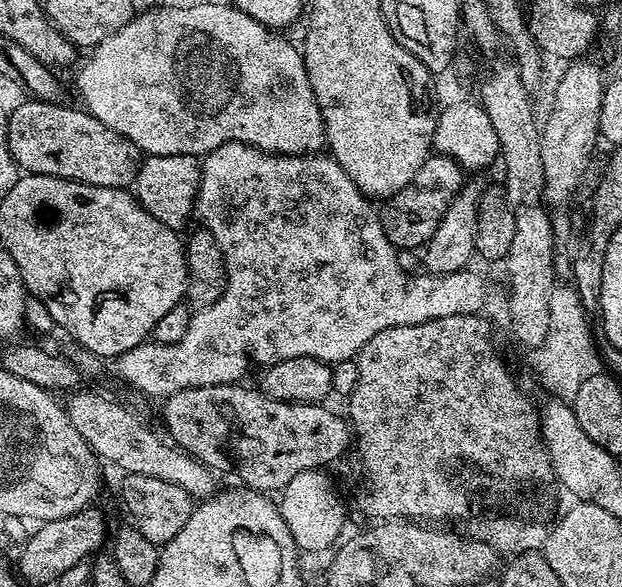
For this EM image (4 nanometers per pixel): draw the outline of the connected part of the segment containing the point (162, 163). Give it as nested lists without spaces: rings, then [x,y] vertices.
[[[146,155],[141,160],[138,176],[132,184],[133,194],[145,211],[152,213],[156,221],[181,232],[182,226],[193,216],[202,180],[202,164],[192,155]]]

